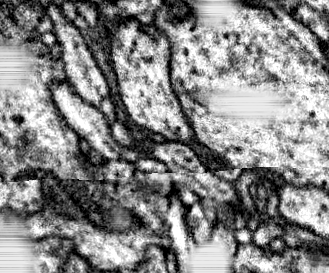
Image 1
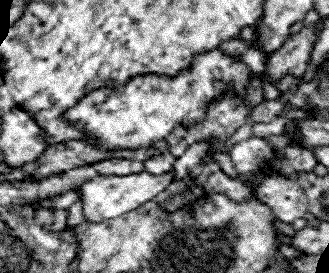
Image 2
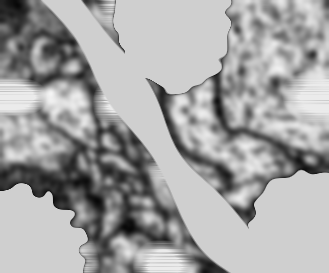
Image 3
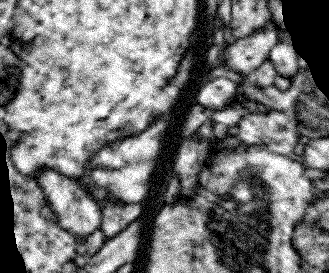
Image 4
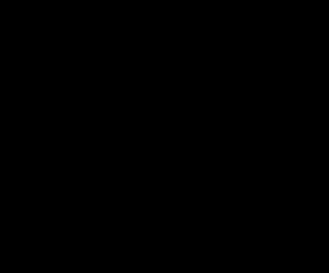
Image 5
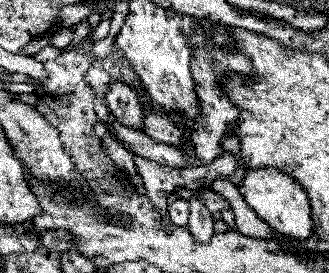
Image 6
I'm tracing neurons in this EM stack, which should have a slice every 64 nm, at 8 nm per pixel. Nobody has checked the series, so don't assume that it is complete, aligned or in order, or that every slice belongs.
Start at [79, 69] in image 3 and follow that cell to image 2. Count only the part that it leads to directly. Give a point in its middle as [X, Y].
[64, 201]

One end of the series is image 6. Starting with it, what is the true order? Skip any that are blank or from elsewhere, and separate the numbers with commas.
6, 1, 4, 2, 3

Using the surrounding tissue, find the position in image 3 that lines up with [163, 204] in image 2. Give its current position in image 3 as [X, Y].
[79, 157]

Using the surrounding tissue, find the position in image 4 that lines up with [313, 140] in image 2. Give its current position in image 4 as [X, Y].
[259, 54]

